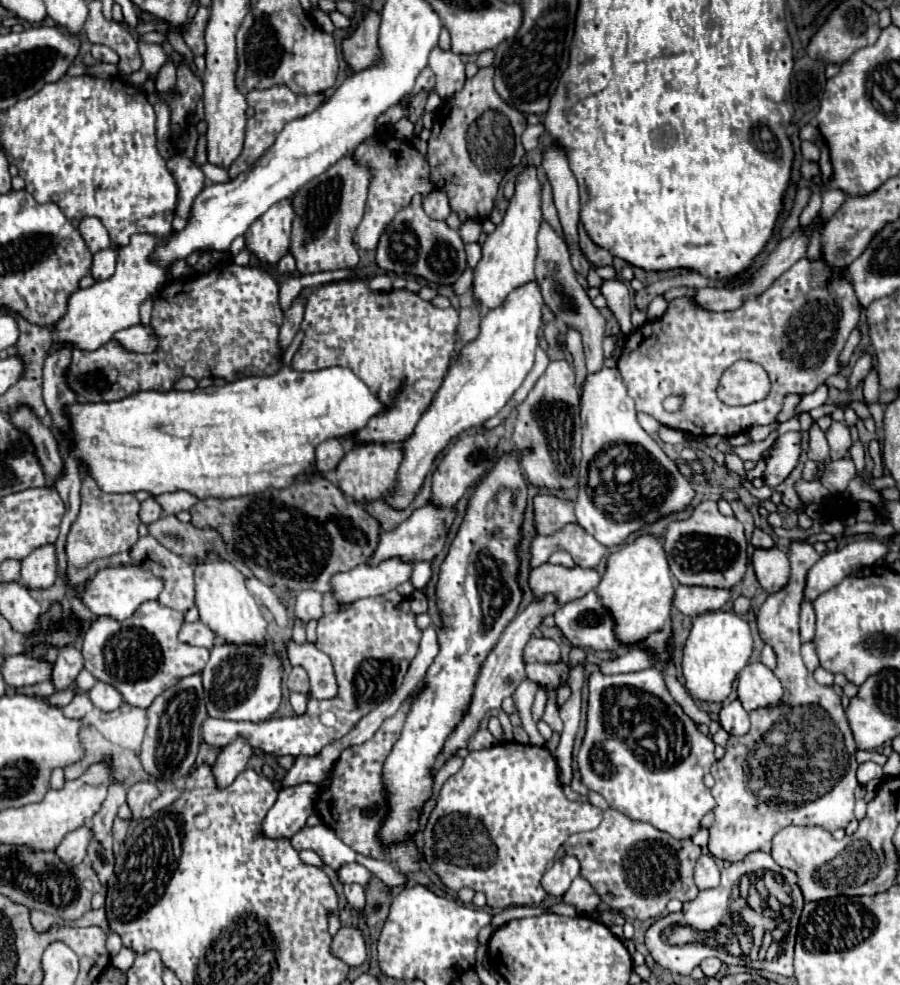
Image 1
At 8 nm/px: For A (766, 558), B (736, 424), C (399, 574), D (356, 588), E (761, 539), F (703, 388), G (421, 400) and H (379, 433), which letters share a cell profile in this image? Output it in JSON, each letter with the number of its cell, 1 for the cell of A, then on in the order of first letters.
{"A":1,"B":2,"C":3,"D":3,"E":4,"F":2,"G":5,"H":5}

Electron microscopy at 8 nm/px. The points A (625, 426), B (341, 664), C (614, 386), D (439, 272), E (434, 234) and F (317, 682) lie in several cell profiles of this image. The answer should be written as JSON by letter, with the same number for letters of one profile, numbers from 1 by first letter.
{"A":1,"B":2,"C":1,"D":3,"E":3,"F":4}

